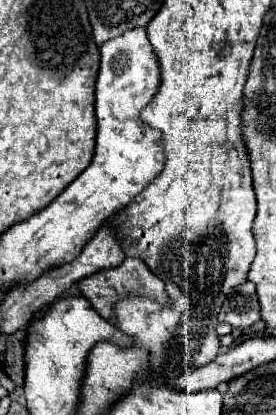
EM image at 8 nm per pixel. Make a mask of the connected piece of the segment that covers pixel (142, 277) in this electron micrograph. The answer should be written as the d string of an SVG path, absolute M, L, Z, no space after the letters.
M128 259L118 267L104 269L104 271L98 271L98 273L90 275L88 279L82 279L80 281L80 291L104 319L116 319L112 307L118 301L122 301L124 297L148 297L148 299L152 299L160 305L168 305L168 299L170 299L166 295L164 281L158 279L154 273L150 273L150 269L140 259Z

